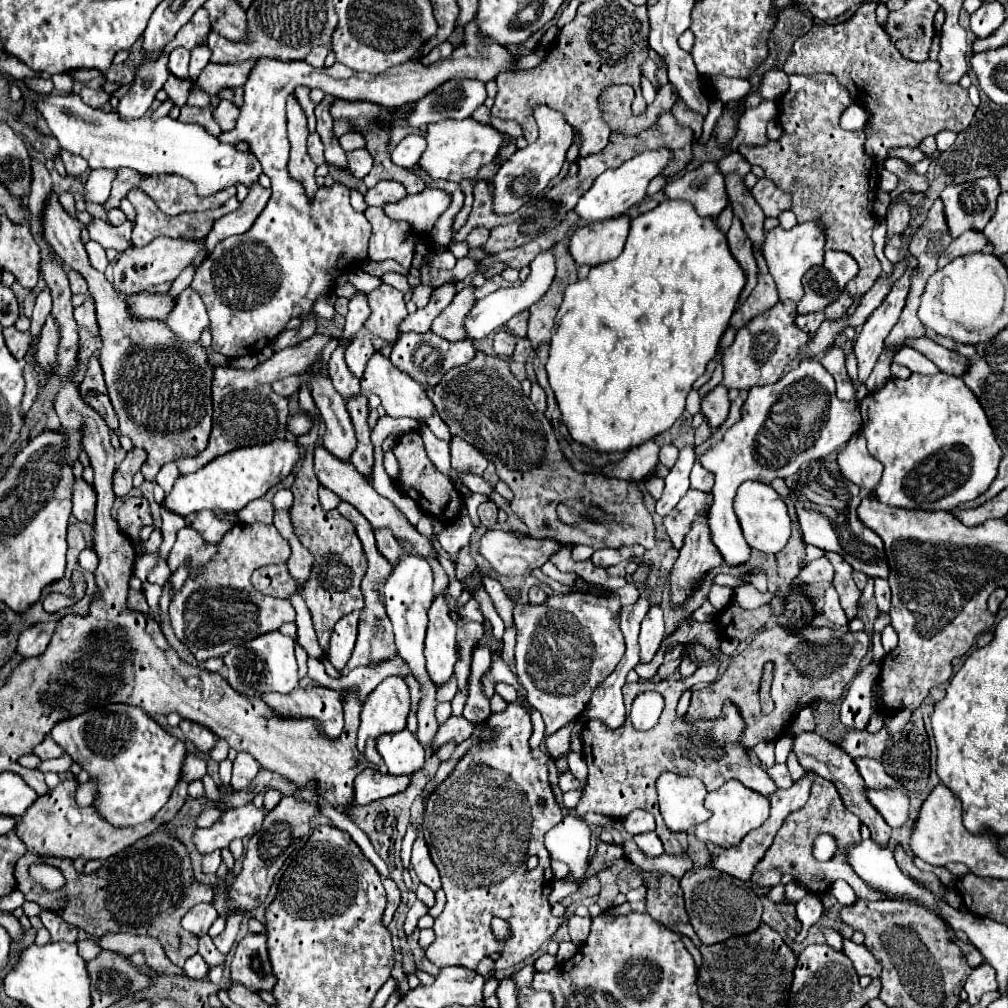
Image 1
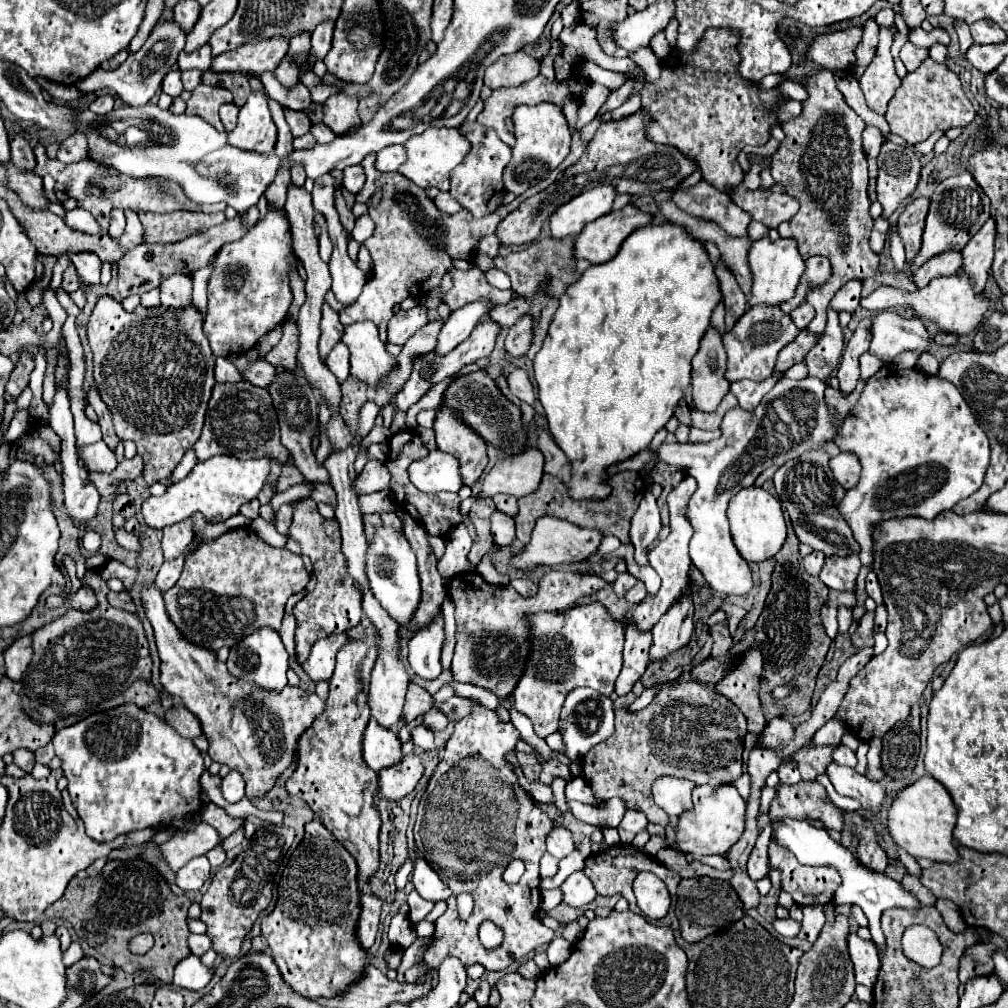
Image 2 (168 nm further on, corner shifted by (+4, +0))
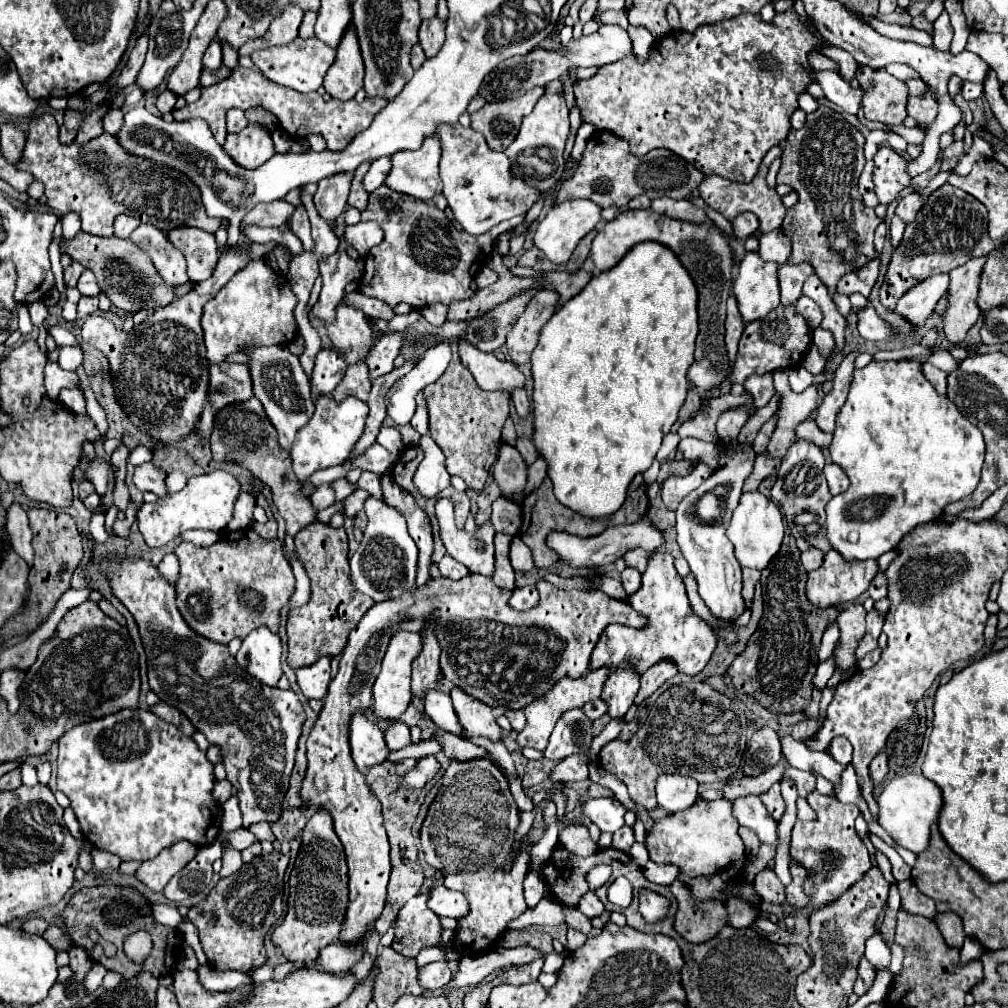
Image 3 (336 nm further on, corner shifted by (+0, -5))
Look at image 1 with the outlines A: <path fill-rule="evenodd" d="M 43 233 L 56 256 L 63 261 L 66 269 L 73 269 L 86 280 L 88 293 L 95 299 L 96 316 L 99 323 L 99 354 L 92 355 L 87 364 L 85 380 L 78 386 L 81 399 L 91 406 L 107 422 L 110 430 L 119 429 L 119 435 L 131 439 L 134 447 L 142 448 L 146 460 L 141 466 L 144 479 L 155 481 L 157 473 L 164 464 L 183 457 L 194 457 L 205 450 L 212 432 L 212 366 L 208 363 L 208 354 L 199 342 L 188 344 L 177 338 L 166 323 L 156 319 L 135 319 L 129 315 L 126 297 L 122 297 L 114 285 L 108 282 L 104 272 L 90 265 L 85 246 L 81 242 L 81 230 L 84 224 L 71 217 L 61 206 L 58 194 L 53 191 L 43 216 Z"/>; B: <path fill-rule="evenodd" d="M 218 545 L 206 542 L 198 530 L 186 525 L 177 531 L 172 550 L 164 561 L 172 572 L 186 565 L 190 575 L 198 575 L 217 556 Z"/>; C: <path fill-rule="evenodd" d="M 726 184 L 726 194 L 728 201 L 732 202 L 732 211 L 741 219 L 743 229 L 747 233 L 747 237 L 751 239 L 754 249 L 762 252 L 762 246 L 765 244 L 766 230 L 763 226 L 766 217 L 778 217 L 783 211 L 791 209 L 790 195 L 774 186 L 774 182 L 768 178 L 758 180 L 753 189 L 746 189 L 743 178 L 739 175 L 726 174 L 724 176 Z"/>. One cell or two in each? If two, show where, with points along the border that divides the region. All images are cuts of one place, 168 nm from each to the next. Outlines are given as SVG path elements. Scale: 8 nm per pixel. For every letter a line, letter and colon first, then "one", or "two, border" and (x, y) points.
A: two, border (98, 354), (101, 372), (117, 419), (118, 428)
B: one
C: two, border (750, 189), (751, 197), (766, 216)

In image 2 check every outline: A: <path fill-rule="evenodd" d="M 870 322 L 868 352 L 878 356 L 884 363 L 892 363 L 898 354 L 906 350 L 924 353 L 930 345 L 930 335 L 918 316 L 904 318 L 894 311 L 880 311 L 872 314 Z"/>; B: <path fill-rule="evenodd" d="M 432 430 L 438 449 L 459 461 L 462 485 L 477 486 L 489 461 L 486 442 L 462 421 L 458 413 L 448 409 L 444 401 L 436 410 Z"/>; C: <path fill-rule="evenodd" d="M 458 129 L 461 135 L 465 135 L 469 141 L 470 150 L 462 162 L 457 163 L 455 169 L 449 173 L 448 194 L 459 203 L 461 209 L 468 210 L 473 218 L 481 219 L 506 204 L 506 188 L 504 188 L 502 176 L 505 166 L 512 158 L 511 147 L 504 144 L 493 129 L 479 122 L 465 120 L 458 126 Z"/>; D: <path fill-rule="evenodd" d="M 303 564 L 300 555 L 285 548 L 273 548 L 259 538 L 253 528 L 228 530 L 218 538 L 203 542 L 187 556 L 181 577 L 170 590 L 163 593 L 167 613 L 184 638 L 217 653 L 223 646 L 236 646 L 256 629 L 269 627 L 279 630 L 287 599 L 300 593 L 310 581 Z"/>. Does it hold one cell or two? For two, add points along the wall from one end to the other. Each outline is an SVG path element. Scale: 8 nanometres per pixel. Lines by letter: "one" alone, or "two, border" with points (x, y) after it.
A: one
B: one
C: one
D: one

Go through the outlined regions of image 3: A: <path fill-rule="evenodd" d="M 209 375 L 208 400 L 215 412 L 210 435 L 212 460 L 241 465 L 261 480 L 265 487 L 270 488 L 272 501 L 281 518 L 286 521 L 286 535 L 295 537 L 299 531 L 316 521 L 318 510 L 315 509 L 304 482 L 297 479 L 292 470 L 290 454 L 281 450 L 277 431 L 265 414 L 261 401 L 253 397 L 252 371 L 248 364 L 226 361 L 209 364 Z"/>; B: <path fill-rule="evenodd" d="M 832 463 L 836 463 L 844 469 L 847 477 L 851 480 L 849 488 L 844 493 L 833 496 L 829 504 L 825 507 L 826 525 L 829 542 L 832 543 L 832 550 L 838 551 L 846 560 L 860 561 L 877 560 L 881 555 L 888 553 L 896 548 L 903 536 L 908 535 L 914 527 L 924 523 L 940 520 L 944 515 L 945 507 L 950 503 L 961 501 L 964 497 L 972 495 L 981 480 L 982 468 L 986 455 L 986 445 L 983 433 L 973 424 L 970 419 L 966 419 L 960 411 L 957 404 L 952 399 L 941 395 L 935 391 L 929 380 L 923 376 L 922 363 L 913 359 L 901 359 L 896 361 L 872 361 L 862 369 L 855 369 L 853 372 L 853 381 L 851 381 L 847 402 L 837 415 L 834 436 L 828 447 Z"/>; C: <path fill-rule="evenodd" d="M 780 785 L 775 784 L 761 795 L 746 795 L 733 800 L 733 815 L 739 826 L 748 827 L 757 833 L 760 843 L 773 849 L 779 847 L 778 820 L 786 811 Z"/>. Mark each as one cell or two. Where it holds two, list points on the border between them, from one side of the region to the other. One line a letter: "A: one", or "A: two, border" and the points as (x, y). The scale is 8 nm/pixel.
A: two, border (252, 397), (242, 401), (231, 402), (215, 412)
B: one
C: two, border (760, 795), (759, 798), (766, 810), (777, 820)

